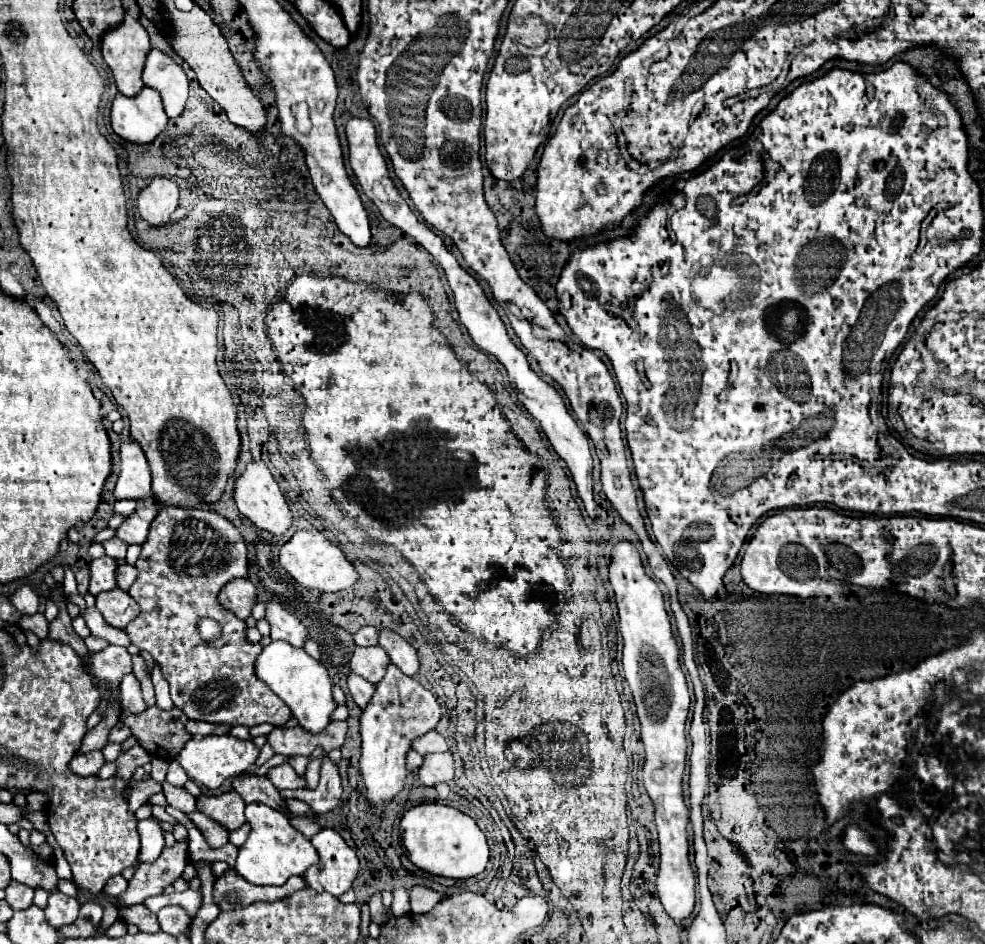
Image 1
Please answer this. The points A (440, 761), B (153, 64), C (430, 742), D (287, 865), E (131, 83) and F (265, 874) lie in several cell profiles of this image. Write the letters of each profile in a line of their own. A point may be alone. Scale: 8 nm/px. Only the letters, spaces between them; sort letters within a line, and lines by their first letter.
A
B
C
D F
E

